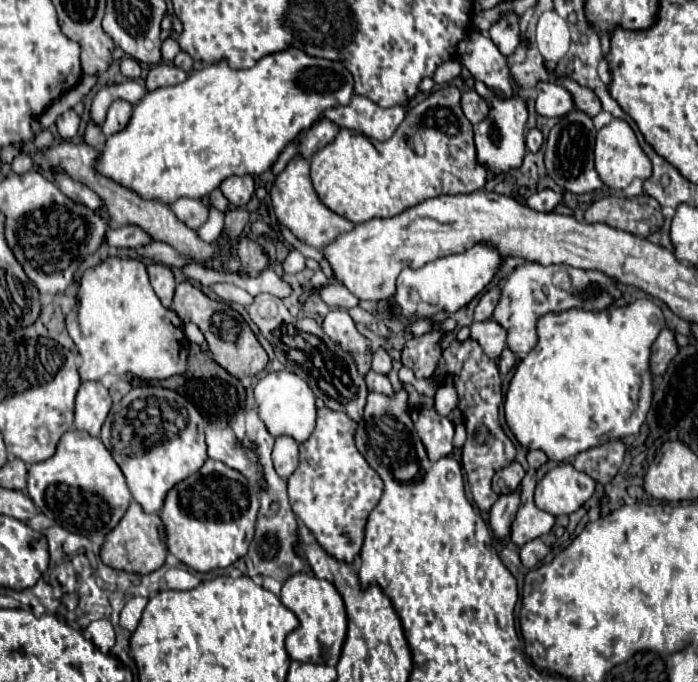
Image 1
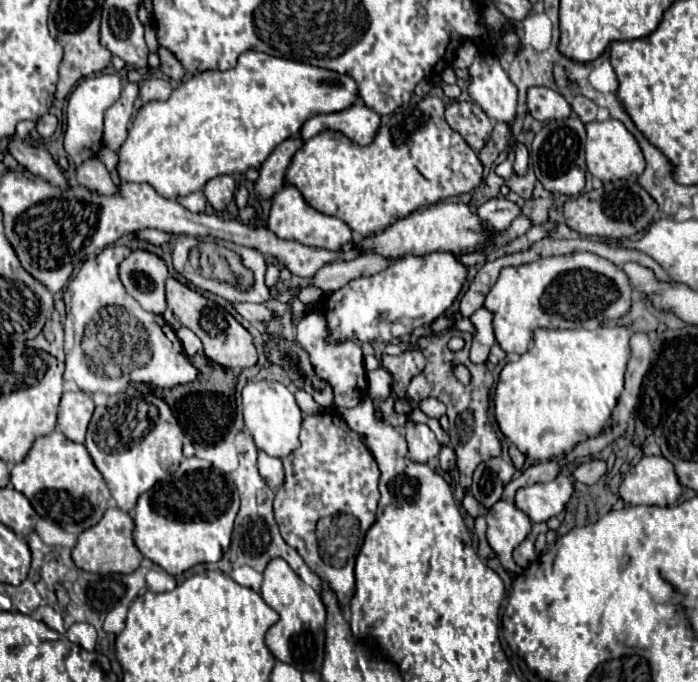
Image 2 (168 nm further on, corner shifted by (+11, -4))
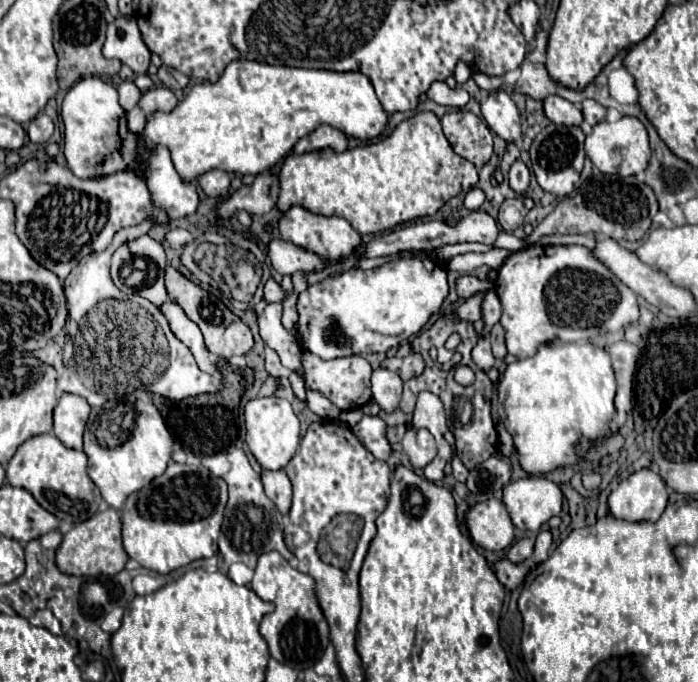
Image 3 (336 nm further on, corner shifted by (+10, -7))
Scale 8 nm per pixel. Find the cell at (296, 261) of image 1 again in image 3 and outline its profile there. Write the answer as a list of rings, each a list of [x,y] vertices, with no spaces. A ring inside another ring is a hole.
[[[271,277],[271,279],[265,283],[265,301],[275,303],[275,301],[283,301],[283,299],[285,299],[283,287]]]

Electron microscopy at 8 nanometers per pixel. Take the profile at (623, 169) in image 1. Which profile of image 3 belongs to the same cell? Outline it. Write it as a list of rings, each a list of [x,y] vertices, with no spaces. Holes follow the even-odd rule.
[[[623,117],[615,123],[607,123],[607,121],[597,123],[591,135],[587,135],[585,139],[585,151],[587,151],[587,157],[593,161],[593,165],[601,173],[621,175],[621,177],[645,171],[649,163],[649,155],[651,155],[647,131],[635,117]]]

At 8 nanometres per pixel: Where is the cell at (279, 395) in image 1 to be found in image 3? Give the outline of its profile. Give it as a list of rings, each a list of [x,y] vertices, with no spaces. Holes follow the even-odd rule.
[[[255,397],[245,405],[247,421],[247,445],[261,467],[277,471],[283,469],[299,449],[299,419],[291,409],[291,403],[283,397]]]

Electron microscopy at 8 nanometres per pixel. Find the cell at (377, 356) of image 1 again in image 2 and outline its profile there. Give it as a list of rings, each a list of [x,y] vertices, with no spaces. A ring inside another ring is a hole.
[[[384,368],[368,372],[368,396],[374,402],[384,402],[392,396],[392,376]]]

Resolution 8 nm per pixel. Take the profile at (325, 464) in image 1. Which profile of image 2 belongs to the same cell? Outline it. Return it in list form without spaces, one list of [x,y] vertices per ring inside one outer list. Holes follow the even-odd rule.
[[[320,412],[304,418],[300,448],[284,456],[282,464],[286,482],[280,490],[276,490],[274,498],[274,518],[280,526],[282,538],[288,546],[298,550],[308,568],[322,580],[324,588],[336,594],[340,608],[344,608],[350,604],[354,594],[354,564],[346,562],[342,568],[334,568],[322,562],[314,536],[316,522],[324,516],[346,512],[360,520],[360,530],[364,534],[376,520],[376,506],[380,500],[378,464],[362,436],[348,428],[340,414],[332,412]]]

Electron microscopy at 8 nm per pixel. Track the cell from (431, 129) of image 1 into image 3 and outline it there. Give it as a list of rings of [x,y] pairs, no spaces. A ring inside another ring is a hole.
[[[423,111],[401,121],[385,139],[347,149],[345,153],[337,153],[333,149],[319,149],[303,155],[291,153],[287,155],[279,171],[279,181],[281,193],[277,207],[281,211],[287,211],[291,205],[301,205],[317,215],[345,217],[357,233],[375,235],[399,223],[425,215],[435,215],[445,201],[459,195],[461,191],[473,189],[479,177],[471,161],[465,161],[463,157],[457,157],[457,153],[453,153],[453,147],[441,131],[439,117],[433,111]]]

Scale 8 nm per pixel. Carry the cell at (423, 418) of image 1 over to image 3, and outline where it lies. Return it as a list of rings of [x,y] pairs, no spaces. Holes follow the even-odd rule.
[[[407,429],[403,437],[403,451],[415,469],[423,469],[437,455],[437,445],[427,429]]]

